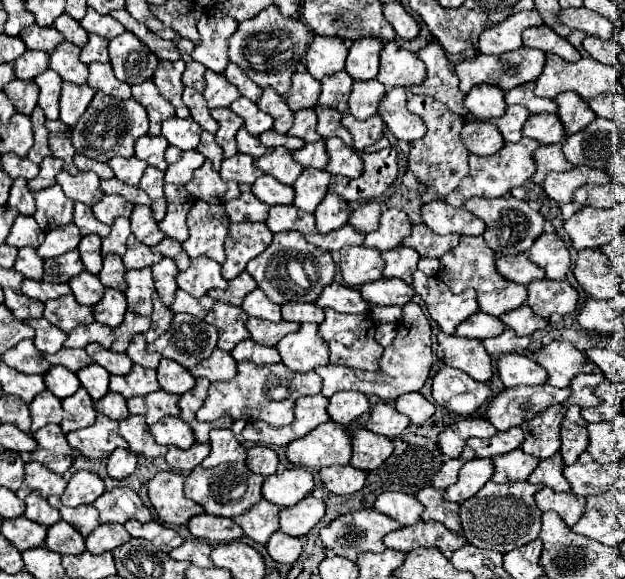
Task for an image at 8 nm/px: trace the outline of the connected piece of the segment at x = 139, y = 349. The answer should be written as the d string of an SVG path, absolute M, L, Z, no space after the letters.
M136 334L126 350L126 354L130 356L132 362L144 366L144 368L152 368L156 370L158 368L158 362L160 362L160 356L158 354L152 354L146 350L146 340L144 340L144 334Z

